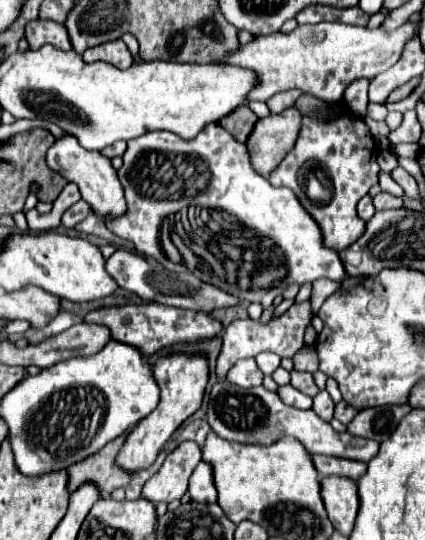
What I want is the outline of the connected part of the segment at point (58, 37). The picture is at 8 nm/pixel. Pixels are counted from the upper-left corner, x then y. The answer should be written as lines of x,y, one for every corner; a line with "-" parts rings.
42,18
30,20
26,24
26,40
28,40
32,50
36,50
44,44
52,44
60,50
70,50
72,48
64,24
54,22
54,20
42,20

